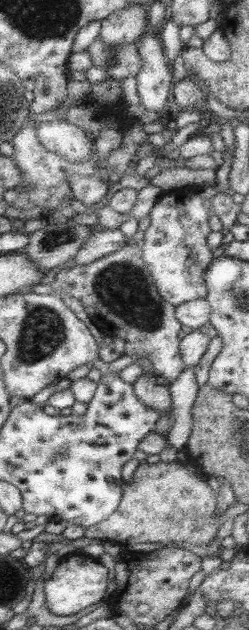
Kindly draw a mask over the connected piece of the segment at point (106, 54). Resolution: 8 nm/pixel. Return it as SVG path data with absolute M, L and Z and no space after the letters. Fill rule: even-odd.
M96 38L85 51L92 66L104 70L114 80L135 77L142 66L136 43L108 46Z

